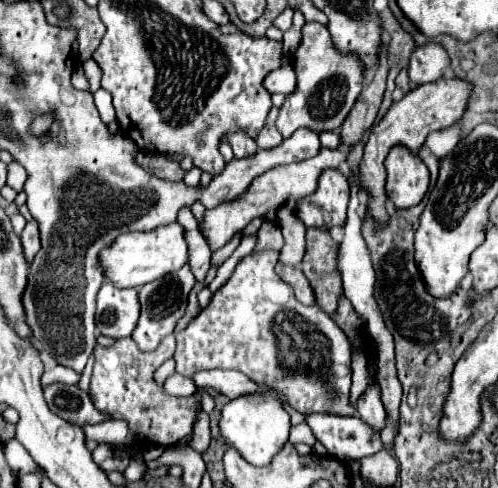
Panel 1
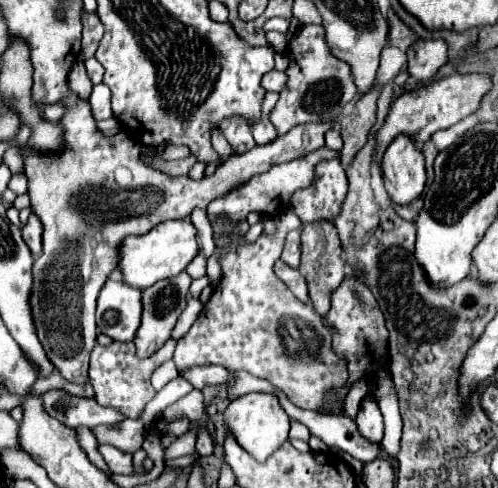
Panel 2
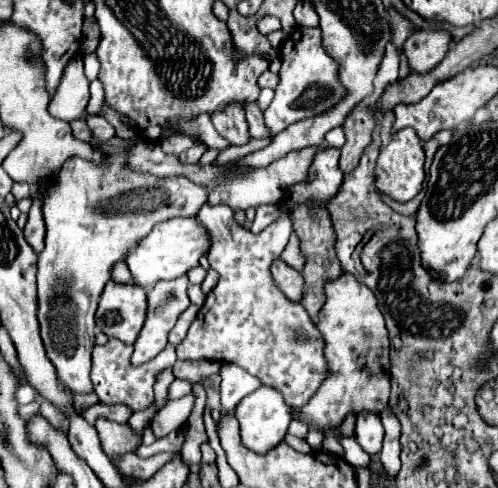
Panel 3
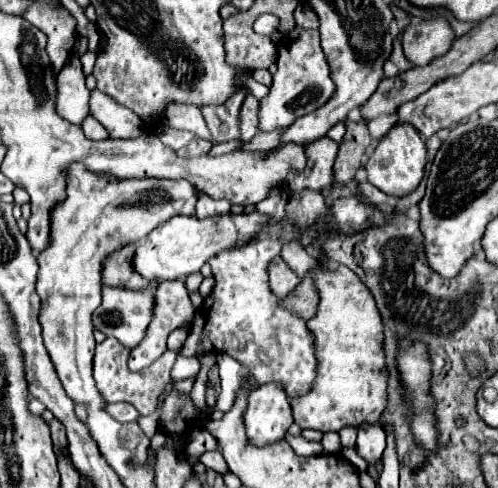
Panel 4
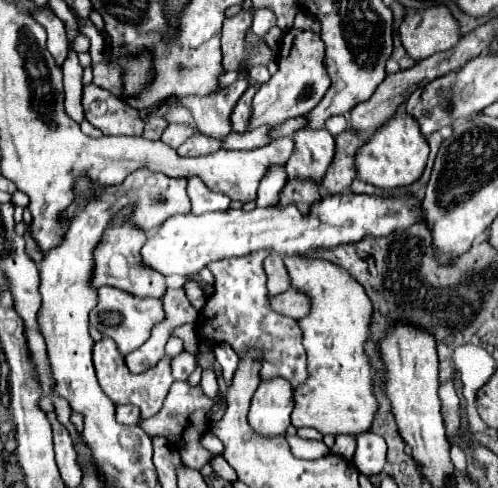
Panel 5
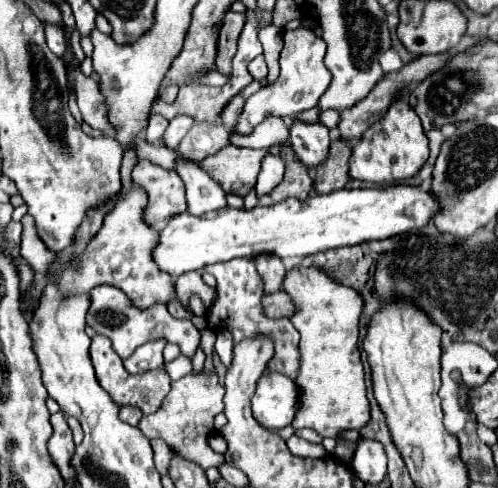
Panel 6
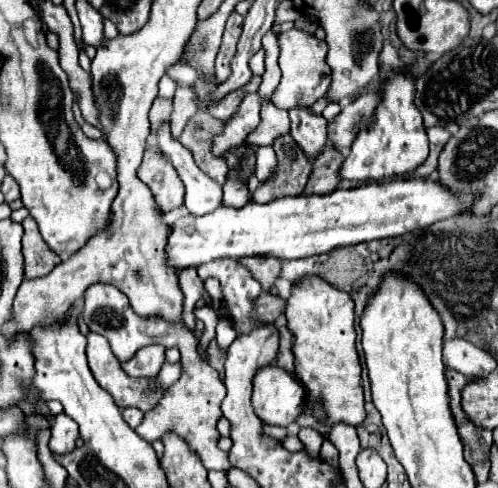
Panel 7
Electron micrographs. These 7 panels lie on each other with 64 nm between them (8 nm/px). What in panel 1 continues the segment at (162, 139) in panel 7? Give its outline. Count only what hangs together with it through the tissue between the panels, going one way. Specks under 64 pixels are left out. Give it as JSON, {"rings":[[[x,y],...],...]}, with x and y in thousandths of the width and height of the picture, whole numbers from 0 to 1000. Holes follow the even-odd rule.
{"rings":[[[526,512],[490,525],[458,578],[434,594],[422,623],[378,664],[373,676],[353,684],[353,762],[365,770],[386,770],[398,758],[454,754],[482,758],[502,779],[530,783],[554,799],[566,799],[578,811],[578,824],[590,840],[606,848],[622,844],[655,844],[679,852],[707,852],[715,840],[699,824],[703,807],[703,705],[691,680],[675,668],[675,660],[651,643],[639,627],[610,627],[594,615],[586,590],[550,557],[558,537],[554,512]]]}

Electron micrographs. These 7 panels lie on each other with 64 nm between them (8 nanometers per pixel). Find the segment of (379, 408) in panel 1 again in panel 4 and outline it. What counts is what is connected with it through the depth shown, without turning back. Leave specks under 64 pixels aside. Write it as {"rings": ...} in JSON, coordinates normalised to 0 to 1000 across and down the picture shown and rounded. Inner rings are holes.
{"rings":[[[727,873],[719,881],[715,926],[739,947],[759,951],[767,943],[767,926],[775,918],[775,885],[763,873]]]}

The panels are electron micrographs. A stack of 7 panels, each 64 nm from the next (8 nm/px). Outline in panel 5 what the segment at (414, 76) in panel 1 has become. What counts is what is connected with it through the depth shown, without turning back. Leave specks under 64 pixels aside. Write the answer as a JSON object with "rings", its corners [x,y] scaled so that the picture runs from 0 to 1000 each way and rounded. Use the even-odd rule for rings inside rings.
{"rings":[[[900,12],[819,20],[799,57],[807,94],[831,123],[851,123],[876,107],[904,102],[924,82],[924,49]]]}

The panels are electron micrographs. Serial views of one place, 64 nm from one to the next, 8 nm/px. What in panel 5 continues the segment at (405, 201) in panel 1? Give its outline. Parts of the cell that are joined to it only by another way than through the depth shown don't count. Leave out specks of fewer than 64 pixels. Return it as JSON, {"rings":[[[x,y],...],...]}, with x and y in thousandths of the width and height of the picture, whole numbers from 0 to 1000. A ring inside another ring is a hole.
{"rings":[[[799,221],[791,238],[763,258],[751,279],[743,279],[731,299],[715,311],[715,357],[723,369],[751,377],[767,389],[791,389],[803,381],[819,381],[847,361],[847,348],[859,328],[859,291],[843,270],[831,238],[819,238],[811,221]]]}

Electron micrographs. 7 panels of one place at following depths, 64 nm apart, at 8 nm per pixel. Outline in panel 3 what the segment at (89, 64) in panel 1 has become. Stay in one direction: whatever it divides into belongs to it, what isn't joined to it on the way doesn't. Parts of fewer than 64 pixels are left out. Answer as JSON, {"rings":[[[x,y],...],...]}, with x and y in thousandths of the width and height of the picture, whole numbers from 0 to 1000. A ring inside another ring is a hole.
{"rings":[[[173,111],[173,115],[169,115],[169,143],[173,143],[173,160],[177,160],[177,164],[189,164],[189,160],[197,160],[201,131],[197,131],[197,119],[193,119],[193,111]]]}

